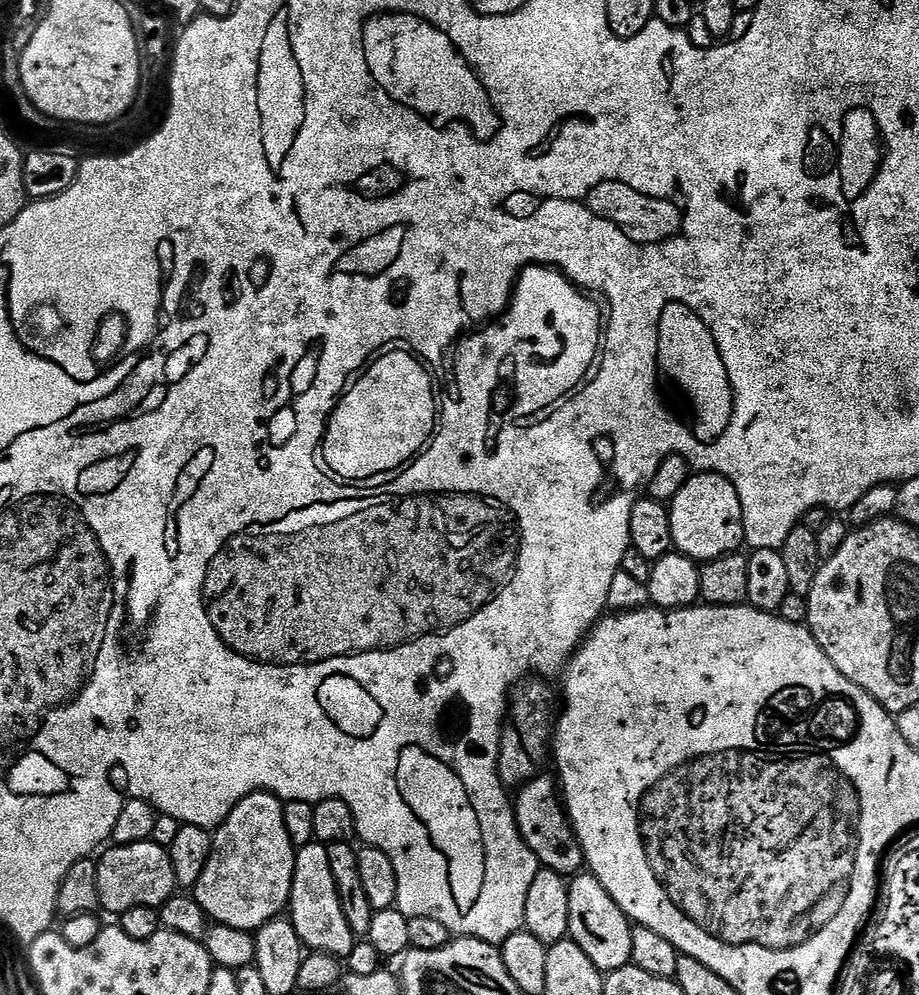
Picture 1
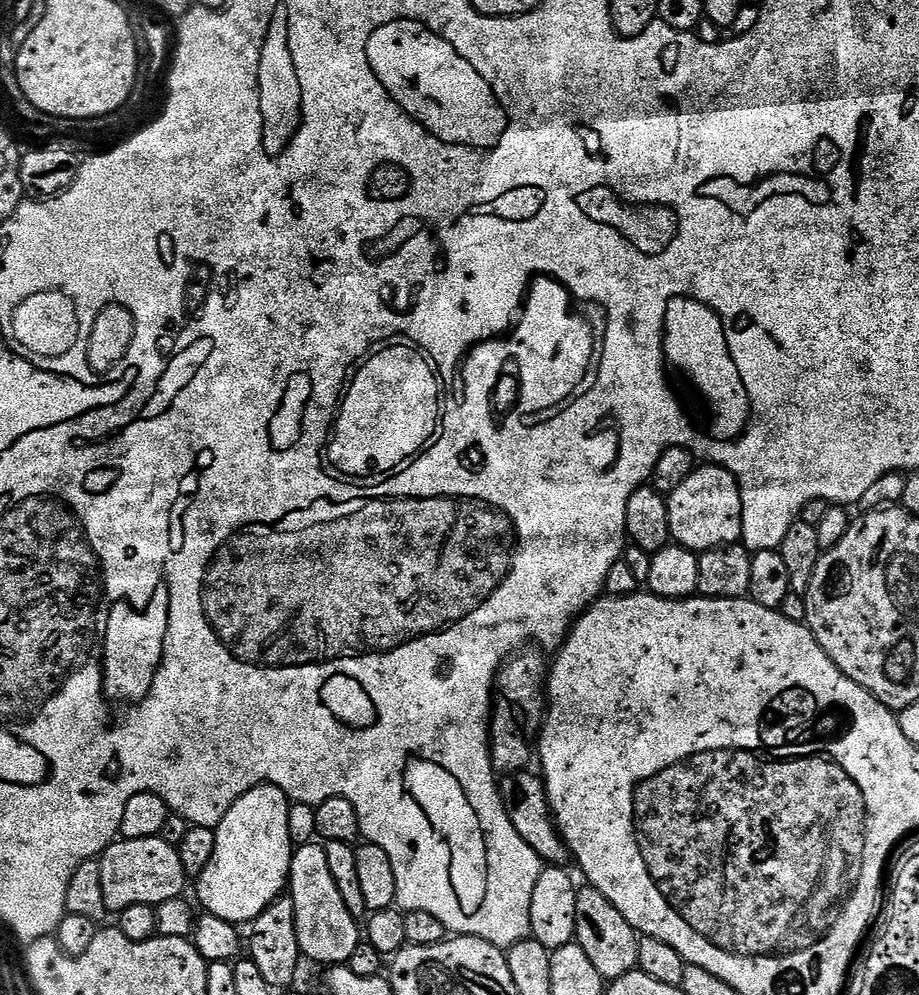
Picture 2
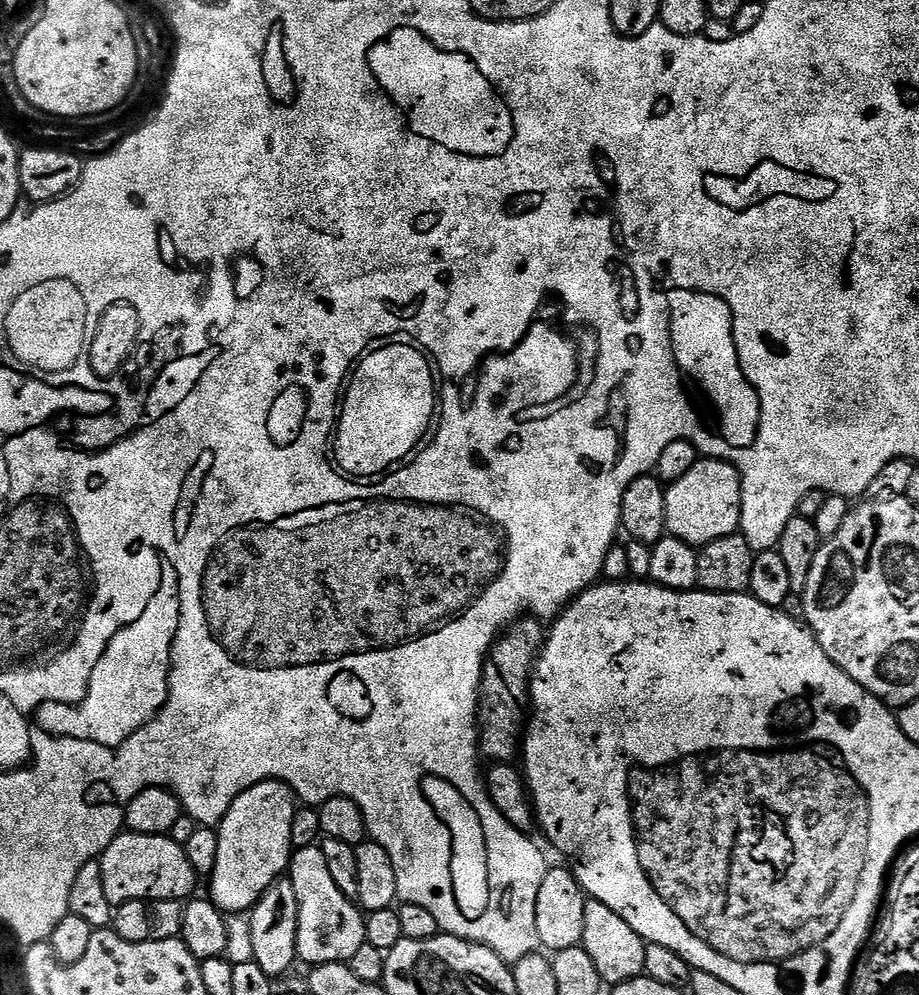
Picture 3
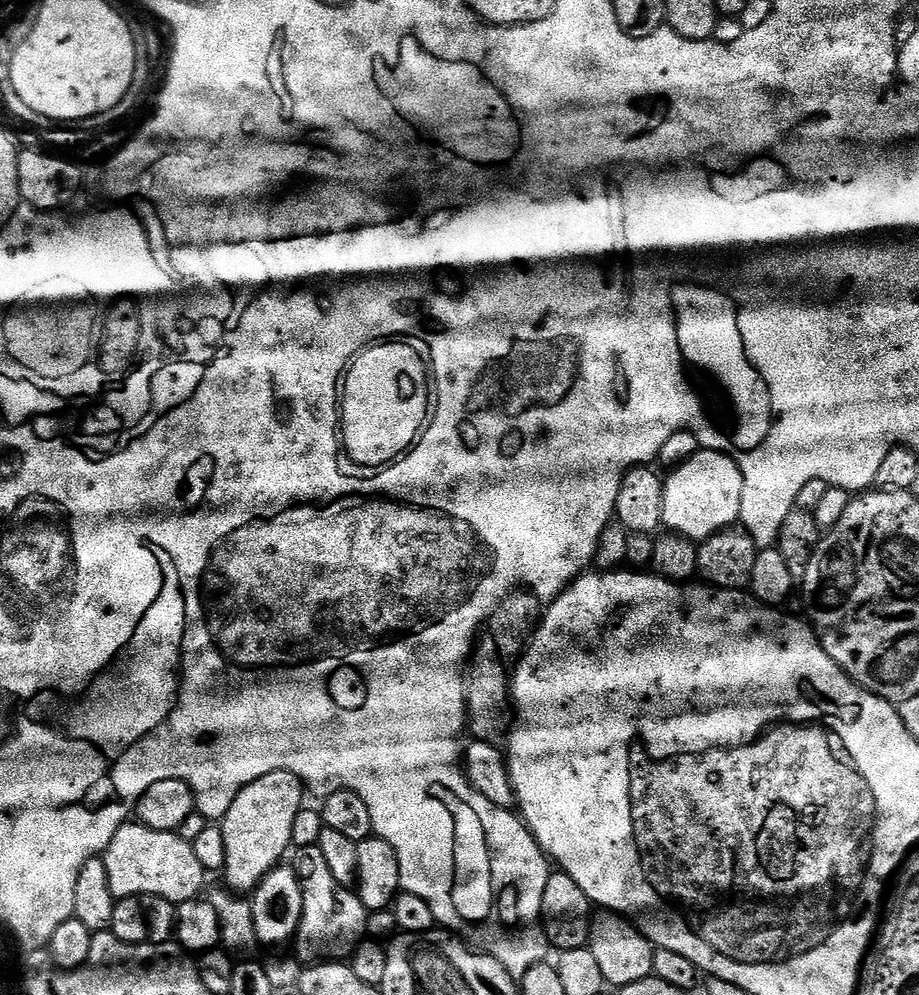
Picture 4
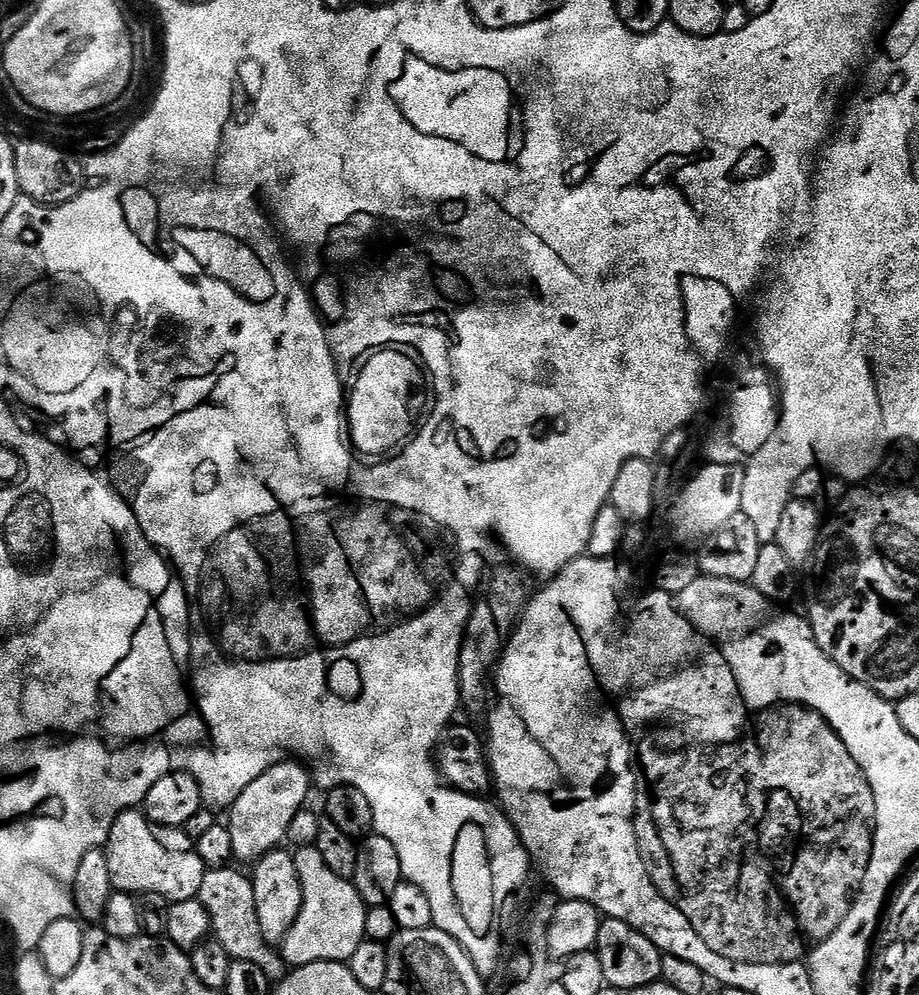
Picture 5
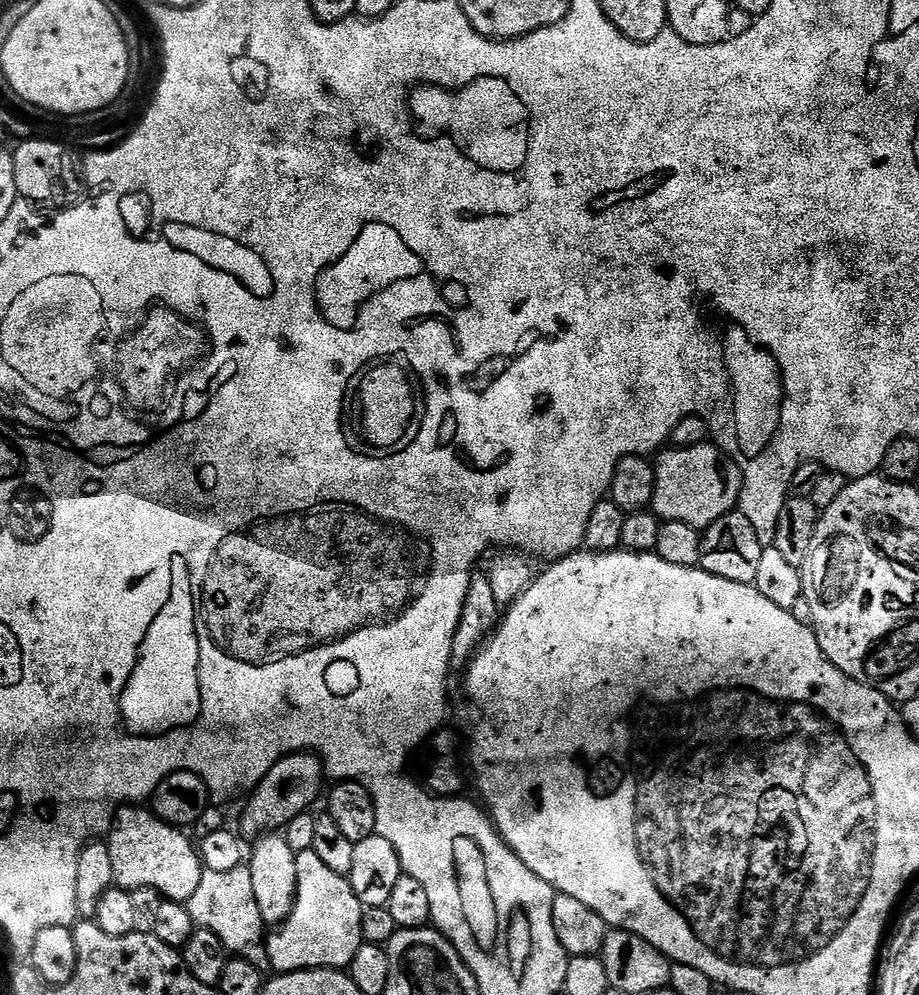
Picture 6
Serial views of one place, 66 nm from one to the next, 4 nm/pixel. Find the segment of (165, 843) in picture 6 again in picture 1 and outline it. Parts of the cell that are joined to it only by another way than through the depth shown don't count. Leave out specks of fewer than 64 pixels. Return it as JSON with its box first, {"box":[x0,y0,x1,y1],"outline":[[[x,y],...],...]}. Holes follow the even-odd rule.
{"box":[98,840,177,914],"outline":[[[143,840],[137,844],[118,844],[109,847],[104,857],[99,857],[98,898],[103,911],[119,914],[126,910],[134,910],[134,906],[150,906],[159,909],[161,904],[177,895],[174,868],[168,857],[168,849],[156,845],[151,840]]]}

